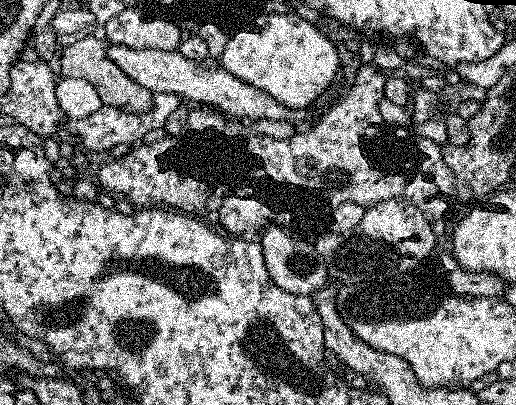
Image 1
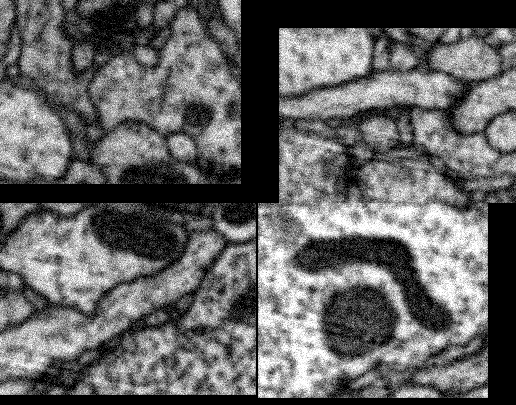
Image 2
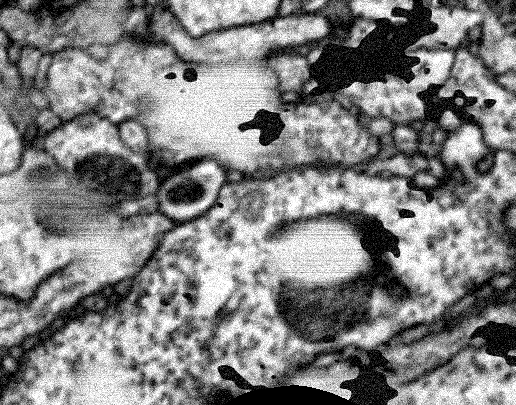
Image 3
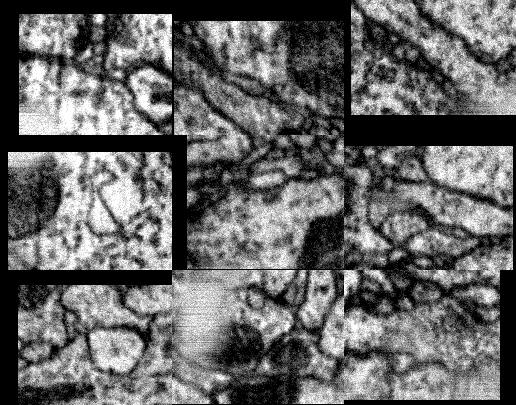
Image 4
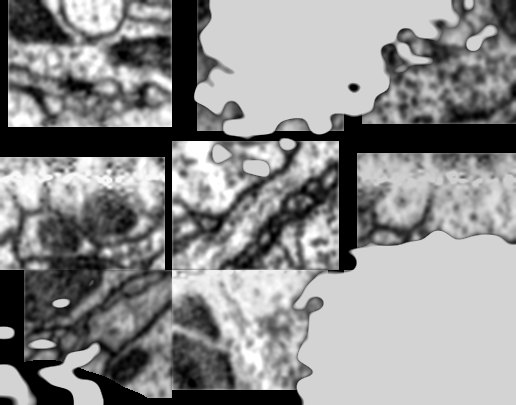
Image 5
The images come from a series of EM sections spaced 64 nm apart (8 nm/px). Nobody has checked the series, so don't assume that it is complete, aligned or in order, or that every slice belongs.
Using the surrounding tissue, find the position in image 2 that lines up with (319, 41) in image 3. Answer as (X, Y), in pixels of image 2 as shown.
(407, 100)

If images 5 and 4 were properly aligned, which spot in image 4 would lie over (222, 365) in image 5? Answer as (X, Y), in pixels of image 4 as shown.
(291, 38)

